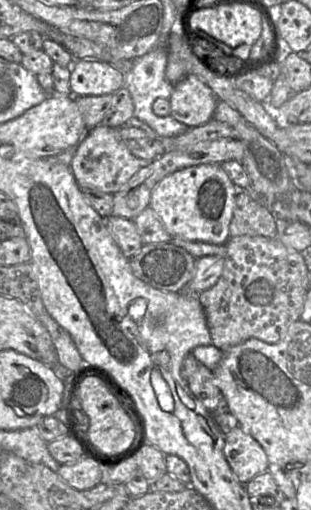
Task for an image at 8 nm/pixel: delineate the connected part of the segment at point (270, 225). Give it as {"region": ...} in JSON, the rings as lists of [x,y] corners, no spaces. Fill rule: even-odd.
{"region":[[[237,190],[229,237],[264,236],[276,238],[275,215],[262,203],[254,201],[245,191]]]}

